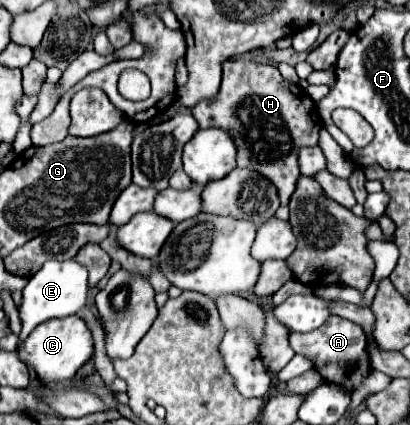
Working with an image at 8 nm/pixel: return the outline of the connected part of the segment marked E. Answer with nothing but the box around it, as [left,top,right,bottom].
[19,260,89,343]

